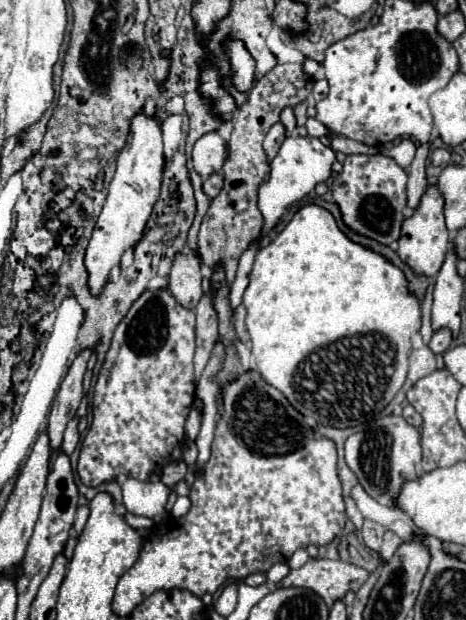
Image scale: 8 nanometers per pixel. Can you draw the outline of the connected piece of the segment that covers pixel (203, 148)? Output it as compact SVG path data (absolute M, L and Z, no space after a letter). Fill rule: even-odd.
M217 132L201 136L193 146L193 166L201 178L221 172L223 160L227 160L227 142Z

